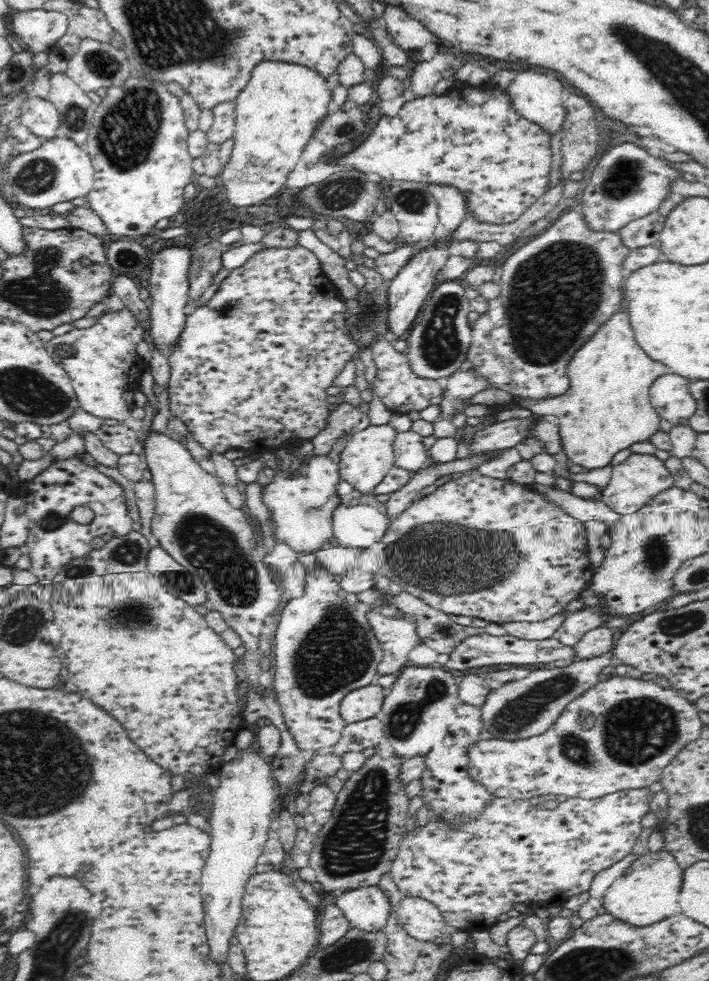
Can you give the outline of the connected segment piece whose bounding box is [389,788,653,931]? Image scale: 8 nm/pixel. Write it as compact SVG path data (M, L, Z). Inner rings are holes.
M640 788L616 792L592 800L568 797L565 802L560 803L558 808L554 808L554 810L537 810L535 809L535 804L533 804L530 799L510 800L507 798L494 797L494 800L491 800L486 806L484 813L481 813L474 821L462 827L451 828L448 823L432 818L425 826L416 826L413 830L407 832L399 844L398 852L392 862L389 874L397 888L406 897L422 898L435 904L442 913L444 922L449 930L457 928L463 929L466 928L467 924L476 924L476 926L480 926L482 930L488 931L498 922L498 916L504 913L509 914L510 911L514 910L512 905L517 902L524 903L531 908L544 908L545 906L548 908L562 905L568 898L575 894L587 892L591 888L593 879L598 872L602 872L601 870L616 864L616 862L622 860L627 854L632 853L633 846L643 831L641 820L650 812L652 796L653 794L649 788Z

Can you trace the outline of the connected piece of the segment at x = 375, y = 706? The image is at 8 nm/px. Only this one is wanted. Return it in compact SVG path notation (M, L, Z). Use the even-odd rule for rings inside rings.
M368 684L349 692L341 700L340 714L346 724L368 720L380 712L384 698L384 687Z

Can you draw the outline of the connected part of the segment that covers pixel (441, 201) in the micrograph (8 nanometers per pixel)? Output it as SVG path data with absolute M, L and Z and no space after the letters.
M428 184L428 189L436 199L439 222L444 228L455 231L467 212L461 192L445 184Z

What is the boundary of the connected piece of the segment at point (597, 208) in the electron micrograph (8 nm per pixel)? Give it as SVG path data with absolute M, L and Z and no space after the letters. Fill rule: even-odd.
M624 142L605 152L598 160L590 176L590 182L581 188L576 206L581 210L588 227L594 231L617 232L632 220L648 216L660 208L660 204L670 196L670 184L676 178L682 177L683 172L673 168L664 157L654 157L644 146L632 142Z

